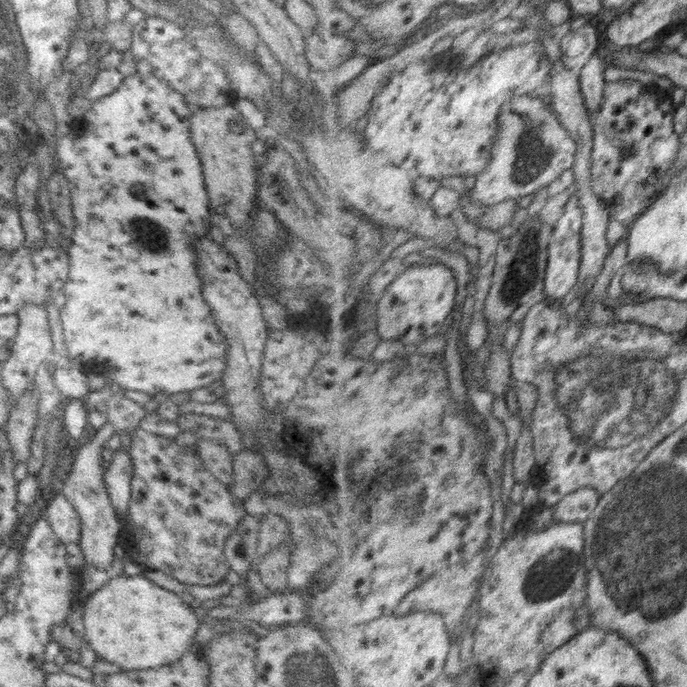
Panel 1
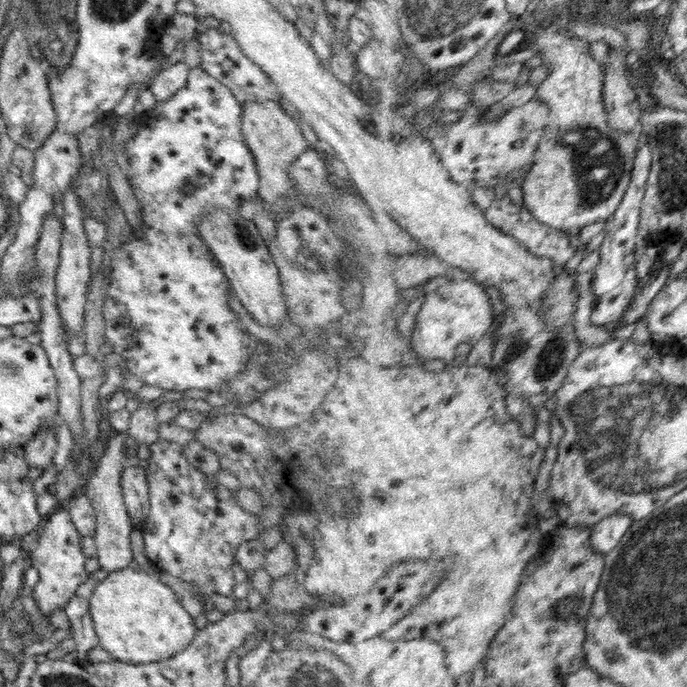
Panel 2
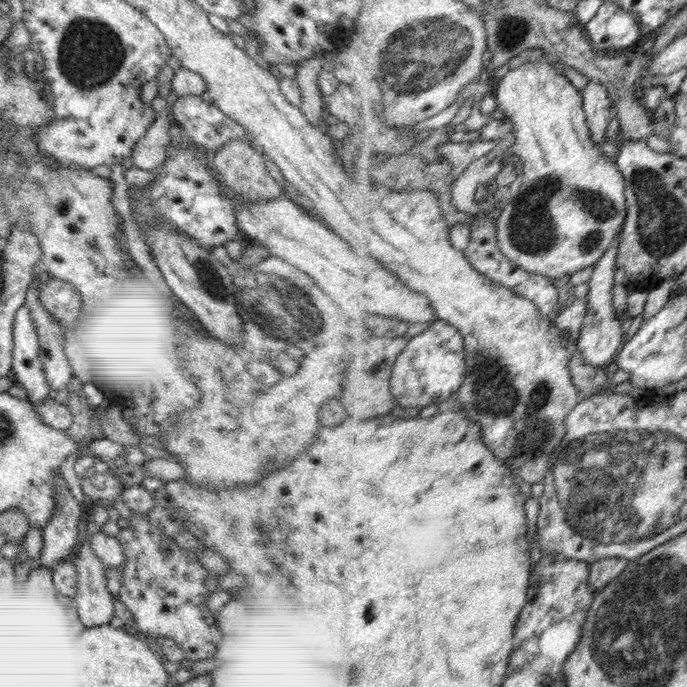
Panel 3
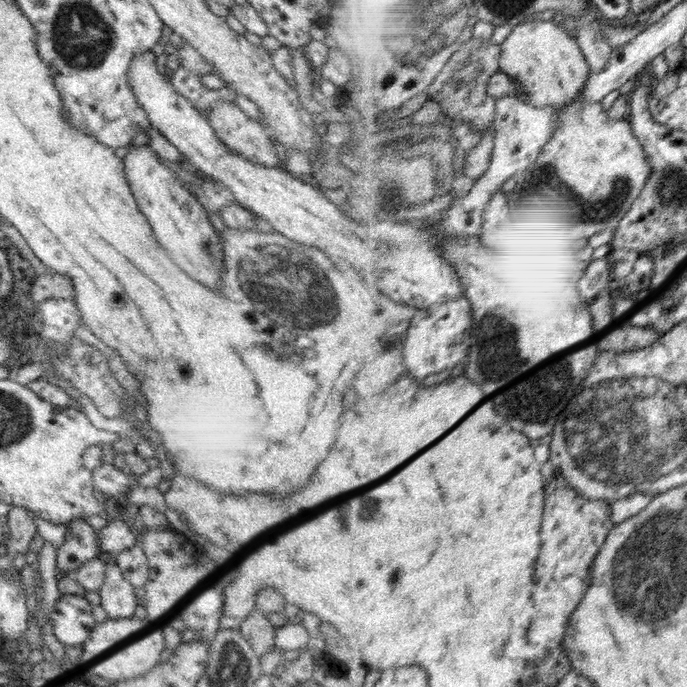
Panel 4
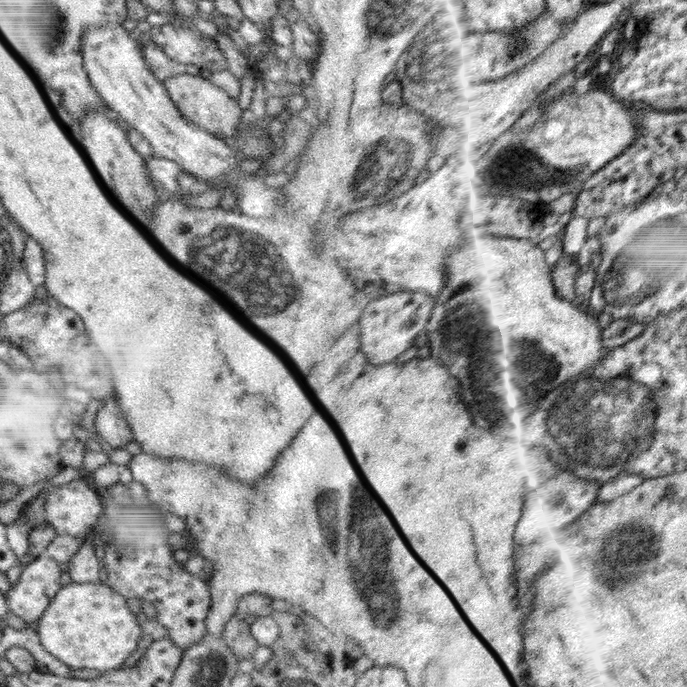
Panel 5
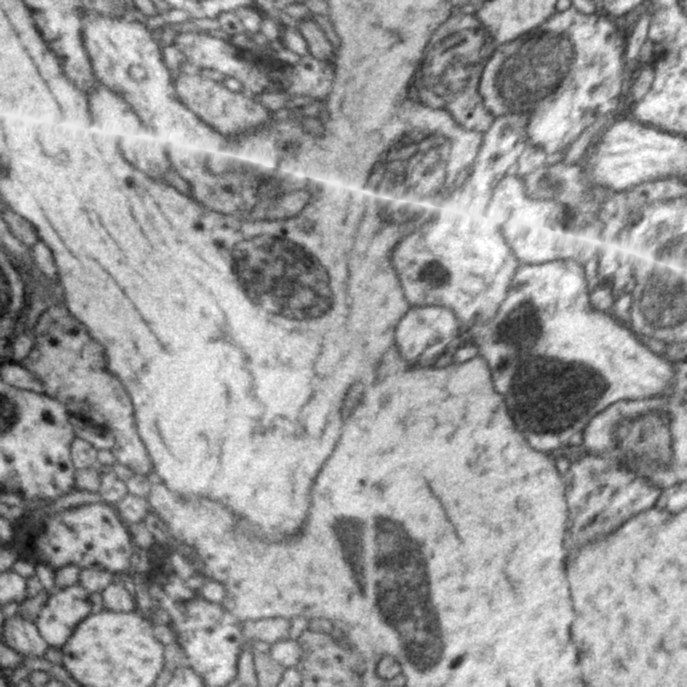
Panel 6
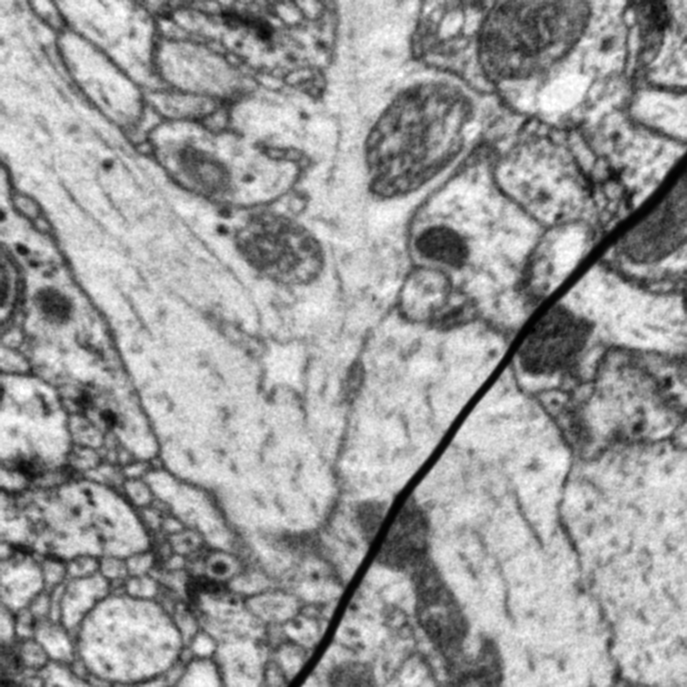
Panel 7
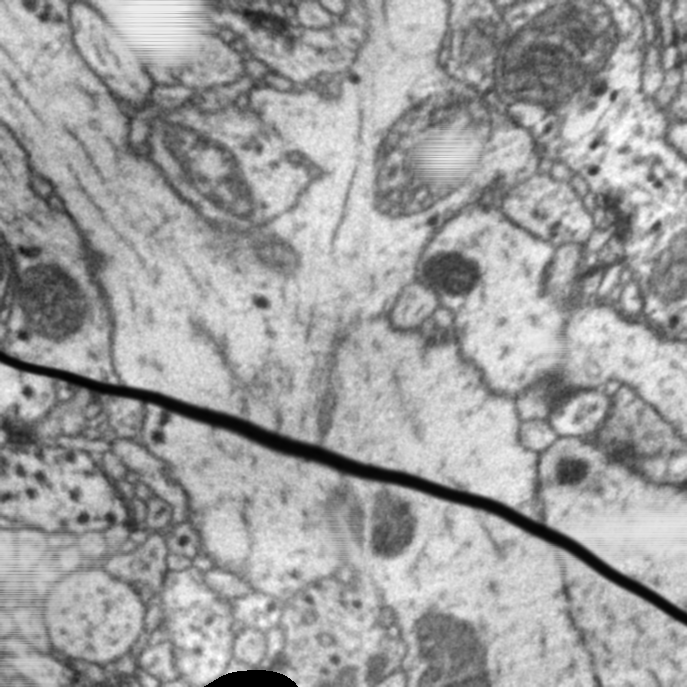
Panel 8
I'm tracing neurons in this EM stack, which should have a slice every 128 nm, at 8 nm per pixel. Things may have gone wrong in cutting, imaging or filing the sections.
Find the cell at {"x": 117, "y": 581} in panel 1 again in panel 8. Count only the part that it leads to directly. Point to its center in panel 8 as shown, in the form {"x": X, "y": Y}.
{"x": 89, "y": 615}

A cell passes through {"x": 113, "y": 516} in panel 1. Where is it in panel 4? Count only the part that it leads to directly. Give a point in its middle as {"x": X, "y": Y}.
{"x": 119, "y": 600}

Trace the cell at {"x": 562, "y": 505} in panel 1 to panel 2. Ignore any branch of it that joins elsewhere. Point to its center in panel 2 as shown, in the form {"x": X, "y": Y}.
{"x": 606, "y": 536}

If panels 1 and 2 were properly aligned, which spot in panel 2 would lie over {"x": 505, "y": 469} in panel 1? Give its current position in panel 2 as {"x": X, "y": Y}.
{"x": 529, "y": 499}

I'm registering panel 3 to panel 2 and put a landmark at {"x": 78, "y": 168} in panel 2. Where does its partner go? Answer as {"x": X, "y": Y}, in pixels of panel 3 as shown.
{"x": 57, "y": 224}

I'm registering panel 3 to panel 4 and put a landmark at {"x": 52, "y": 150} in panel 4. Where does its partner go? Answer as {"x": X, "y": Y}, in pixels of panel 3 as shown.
{"x": 52, "y": 168}

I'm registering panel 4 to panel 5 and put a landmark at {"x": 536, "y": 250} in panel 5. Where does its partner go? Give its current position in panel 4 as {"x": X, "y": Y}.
{"x": 577, "y": 281}

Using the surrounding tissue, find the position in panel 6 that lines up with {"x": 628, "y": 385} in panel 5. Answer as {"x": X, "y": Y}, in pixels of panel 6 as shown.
{"x": 669, "y": 405}

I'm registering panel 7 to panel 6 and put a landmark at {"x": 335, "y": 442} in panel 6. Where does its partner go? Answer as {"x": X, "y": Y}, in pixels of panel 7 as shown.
{"x": 347, "y": 412}

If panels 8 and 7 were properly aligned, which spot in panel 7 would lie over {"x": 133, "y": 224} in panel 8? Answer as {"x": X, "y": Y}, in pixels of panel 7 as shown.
{"x": 130, "y": 229}

